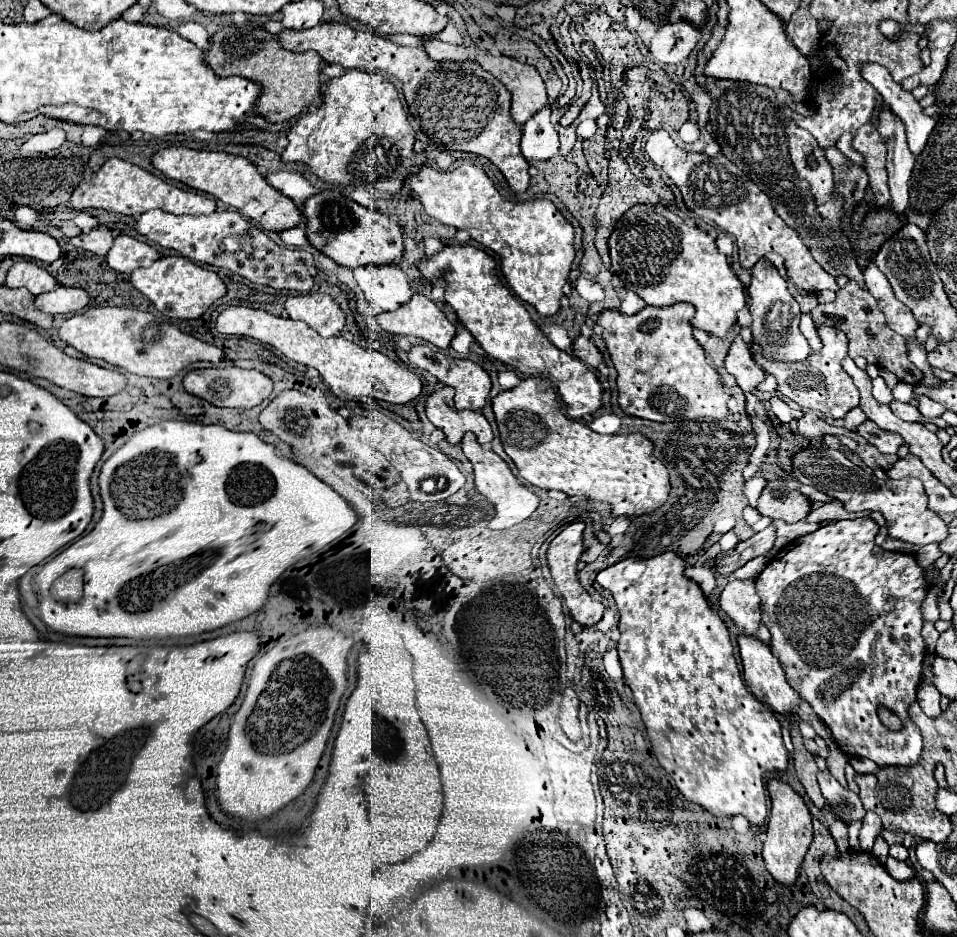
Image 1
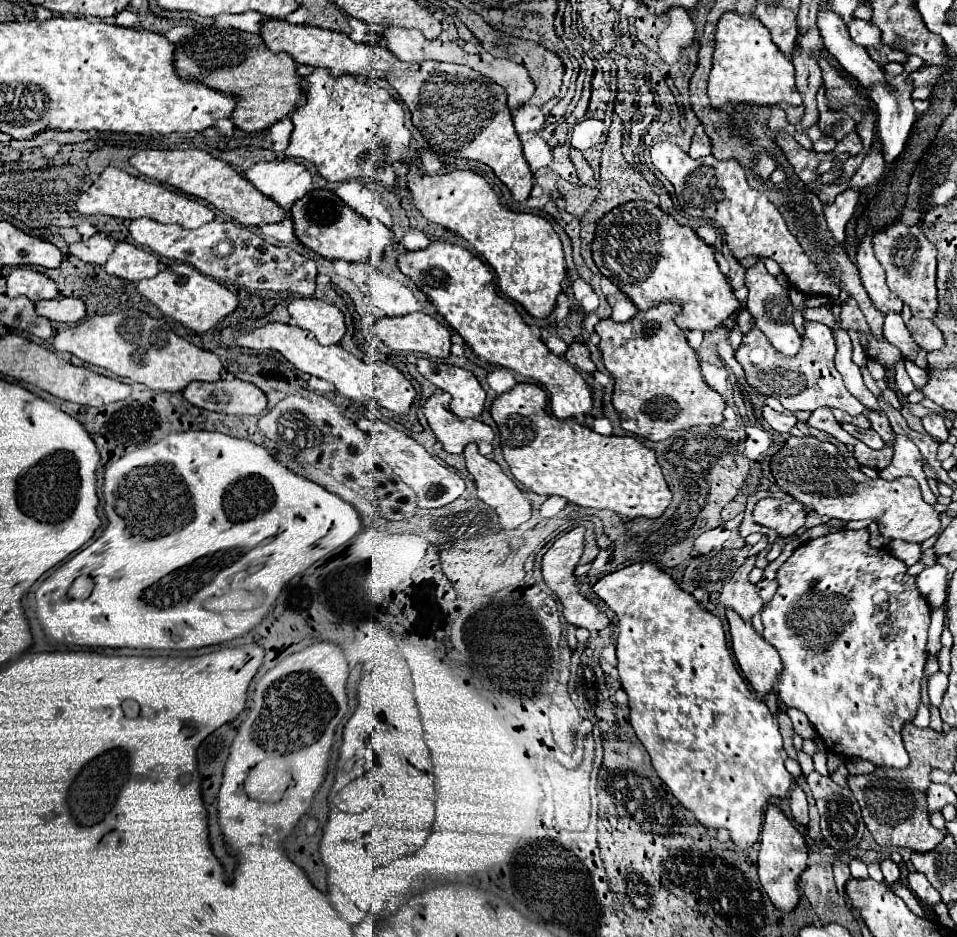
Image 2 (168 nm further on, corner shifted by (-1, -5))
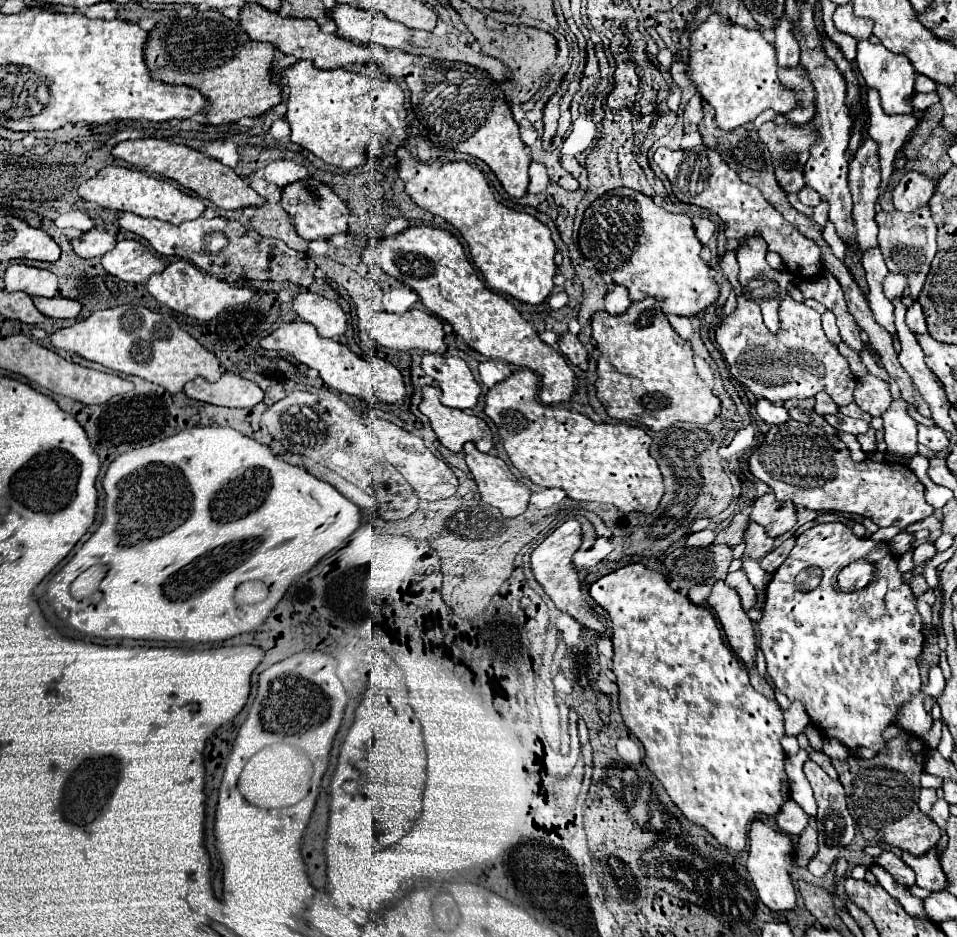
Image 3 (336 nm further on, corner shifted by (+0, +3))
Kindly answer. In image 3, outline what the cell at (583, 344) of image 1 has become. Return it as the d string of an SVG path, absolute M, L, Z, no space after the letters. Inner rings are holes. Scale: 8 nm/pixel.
M566 332L566 334L560 336L558 348L560 348L560 352L562 352L574 366L580 366L580 364L584 364L584 362L588 360L586 348L584 348L584 346L580 344L580 340L578 340L574 334L570 334L570 332Z

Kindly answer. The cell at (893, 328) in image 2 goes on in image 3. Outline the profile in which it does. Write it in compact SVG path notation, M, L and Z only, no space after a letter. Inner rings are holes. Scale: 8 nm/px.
M888 272L888 276L884 278L882 286L884 286L884 294L886 294L890 300L894 300L896 296L900 296L900 294L904 292L904 288L906 288L906 278L904 278L902 274L892 274L892 272Z

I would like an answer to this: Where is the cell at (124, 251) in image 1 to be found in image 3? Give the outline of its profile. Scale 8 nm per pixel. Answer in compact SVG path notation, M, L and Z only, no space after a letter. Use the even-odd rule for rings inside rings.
M136 240L118 242L114 250L102 256L102 266L112 276L136 284L144 284L152 274L164 270L164 262L148 246Z

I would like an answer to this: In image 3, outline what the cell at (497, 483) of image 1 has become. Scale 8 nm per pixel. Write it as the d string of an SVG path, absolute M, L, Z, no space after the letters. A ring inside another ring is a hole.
M472 442L464 444L464 454L466 454L466 464L468 464L468 468L470 468L470 472L472 472L474 480L476 480L476 486L478 486L482 502L498 508L502 512L502 516L506 516L506 518L514 518L514 516L520 516L520 514L526 512L528 500L530 500L530 488L526 484L522 484L510 472L510 468L506 466L504 460L500 460L494 454L482 454L482 452L478 452Z

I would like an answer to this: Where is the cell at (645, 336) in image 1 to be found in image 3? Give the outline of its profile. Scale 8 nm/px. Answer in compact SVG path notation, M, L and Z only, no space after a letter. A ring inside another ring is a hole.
M646 298L640 302L632 302L624 314L612 316L608 312L596 312L592 316L592 338L596 340L596 348L600 350L598 358L598 380L596 380L596 396L606 408L610 418L628 420L636 424L644 424L650 430L670 428L674 422L698 422L708 424L716 418L720 410L720 400L712 394L712 390L698 376L692 362L690 342L682 340L668 318L660 310L660 304L654 298Z

